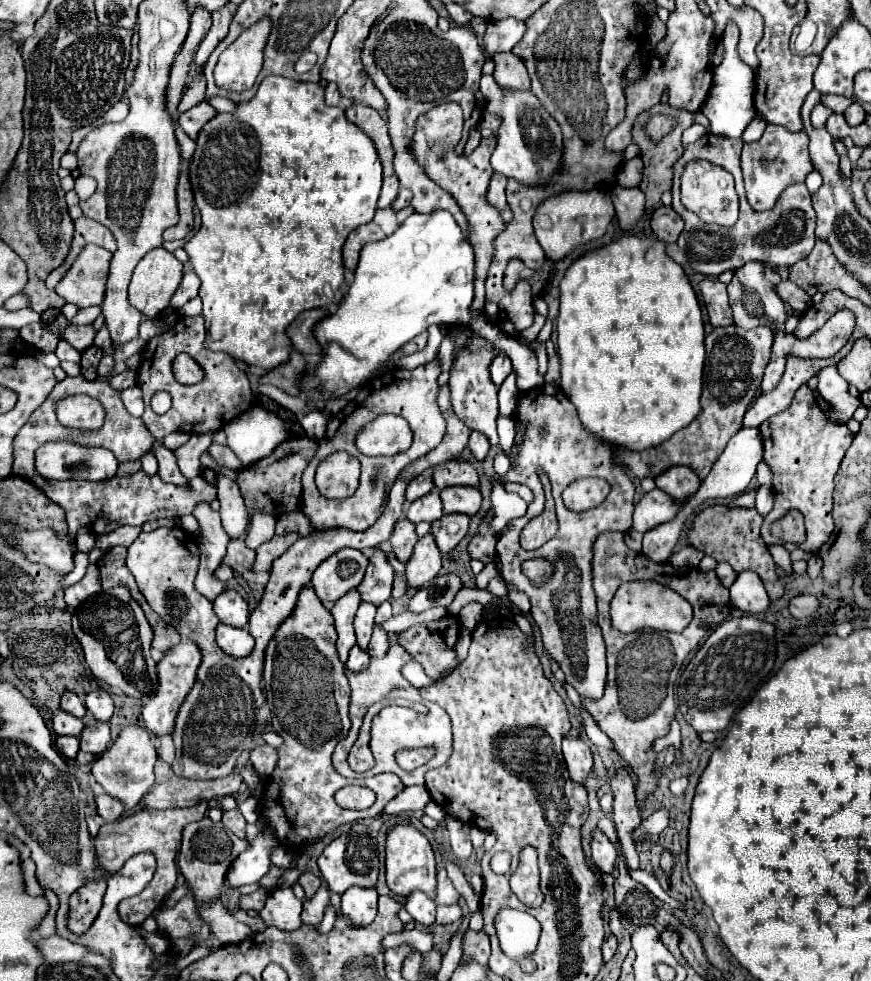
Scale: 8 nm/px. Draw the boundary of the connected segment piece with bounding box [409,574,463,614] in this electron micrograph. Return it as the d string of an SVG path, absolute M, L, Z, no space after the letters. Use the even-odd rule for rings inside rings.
M445 574L445 576L437 576L433 578L431 582L427 582L409 602L409 610L419 614L419 612L425 612L429 608L435 608L435 606L443 606L447 608L455 594L461 590L461 580L459 576L455 574Z

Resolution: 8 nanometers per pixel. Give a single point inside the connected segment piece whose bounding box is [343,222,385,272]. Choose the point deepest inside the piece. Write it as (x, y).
(370, 232)

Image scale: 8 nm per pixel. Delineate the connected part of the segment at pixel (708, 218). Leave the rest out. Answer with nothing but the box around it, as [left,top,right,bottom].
[681,160,737,226]

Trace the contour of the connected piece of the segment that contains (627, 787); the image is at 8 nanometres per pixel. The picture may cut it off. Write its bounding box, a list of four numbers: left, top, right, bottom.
[611,768,641,868]

